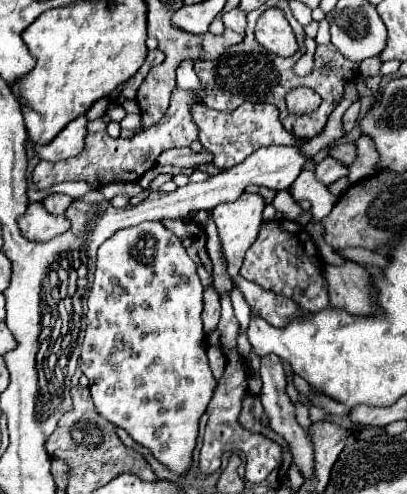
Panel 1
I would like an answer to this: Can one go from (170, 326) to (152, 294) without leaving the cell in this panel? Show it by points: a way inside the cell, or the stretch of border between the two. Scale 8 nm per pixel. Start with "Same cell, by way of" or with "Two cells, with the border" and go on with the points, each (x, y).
Same cell, by way of (158, 311)

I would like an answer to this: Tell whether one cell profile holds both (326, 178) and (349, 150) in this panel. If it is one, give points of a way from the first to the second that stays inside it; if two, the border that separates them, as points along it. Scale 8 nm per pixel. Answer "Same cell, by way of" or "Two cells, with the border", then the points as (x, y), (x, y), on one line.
Two cells, with the border (329, 155), (336, 158), (336, 160), (339, 160), (340, 162), (349, 165)

